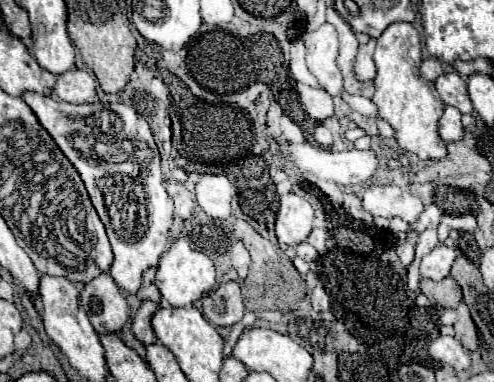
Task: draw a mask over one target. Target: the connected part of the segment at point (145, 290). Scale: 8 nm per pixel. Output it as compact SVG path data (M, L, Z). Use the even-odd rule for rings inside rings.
M148 268L146 272L144 272L144 276L142 276L142 286L140 286L140 290L136 292L136 298L138 300L152 300L152 302L160 302L160 292L158 292L158 288L156 288L156 284L154 284L154 274L156 274L156 268Z

